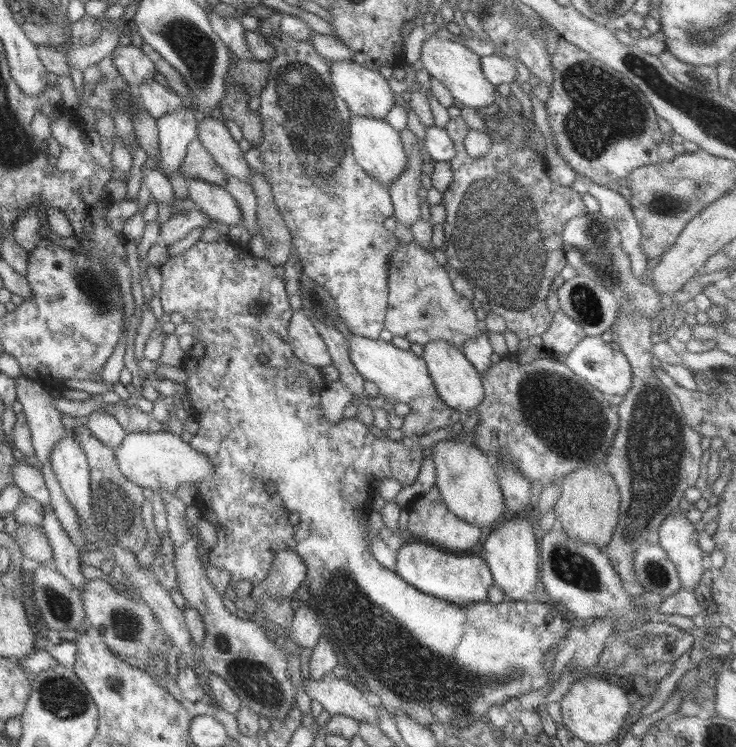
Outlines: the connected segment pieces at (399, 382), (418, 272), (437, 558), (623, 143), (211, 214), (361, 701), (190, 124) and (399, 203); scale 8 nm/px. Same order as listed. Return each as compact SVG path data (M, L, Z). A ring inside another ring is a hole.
M357 336L346 338L348 360L356 374L365 382L372 383L378 388L378 395L382 395L390 406L401 403L409 406L410 412L403 418L399 430L403 437L410 434L427 434L439 428L449 429L459 421L457 413L447 409L436 396L435 390L428 378L423 360L415 356L411 350L398 350L390 343L380 339L367 339Z
M415 241L401 243L393 247L393 253L387 257L387 303L383 329L391 332L393 337L405 338L413 346L425 346L429 342L442 341L461 351L467 339L486 332L480 310L475 303L457 294L451 286L447 271L435 261L429 251L420 247Z
M421 542L395 544L396 561L393 572L405 580L407 584L421 590L423 594L451 602L455 606L471 606L473 602L483 602L487 600L487 588L493 584L489 568L482 557L472 554L467 556L455 556L454 553L445 553Z
M562 37L556 43L550 55L552 81L545 106L559 156L579 176L602 187L622 183L634 168L657 163L662 134L643 93L621 73L608 70Z
M186 179L187 196L195 208L201 210L215 224L239 224L241 212L235 200L220 186L201 180Z
M341 672L325 673L325 680L305 679L299 674L299 681L310 700L321 704L330 716L343 715L365 724L378 725L377 709L365 699L365 688L353 686L339 676Z
M186 104L181 110L156 119L159 146L159 165L156 169L163 176L167 177L169 172L178 172L186 146L195 143L198 119L197 113Z
M403 130L398 133L403 154L405 154L405 169L397 179L391 181L388 187L388 198L391 200L393 214L396 222L404 224L411 228L411 223L419 219L419 203L417 190L422 185L420 179L421 154L419 153L419 144L413 132Z

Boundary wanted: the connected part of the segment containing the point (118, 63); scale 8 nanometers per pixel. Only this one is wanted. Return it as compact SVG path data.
M131 44L117 45L111 51L110 58L123 82L127 82L129 86L137 87L145 82L151 82L155 76L156 70L152 60L145 56L140 48Z

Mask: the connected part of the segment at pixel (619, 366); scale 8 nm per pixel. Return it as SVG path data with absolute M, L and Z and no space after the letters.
M600 336L584 338L565 356L562 363L572 374L580 377L586 384L600 394L623 396L630 386L630 367L619 351L613 351L600 339Z

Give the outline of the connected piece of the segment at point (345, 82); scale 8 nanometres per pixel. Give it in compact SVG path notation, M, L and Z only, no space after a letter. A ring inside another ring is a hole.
M349 60L329 63L329 70L331 70L329 82L333 92L343 100L351 115L383 120L391 109L391 105L395 105L395 94L391 92L387 80L379 72L369 70L357 63L353 64Z

